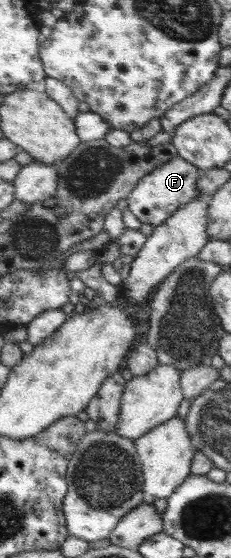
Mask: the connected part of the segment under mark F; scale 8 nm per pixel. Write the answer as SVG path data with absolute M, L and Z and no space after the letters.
M176 154L167 162L163 162L145 176L142 176L135 183L135 186L125 197L126 208L141 223L150 224L155 230L156 226L159 226L174 210L180 209L183 203L199 197L203 199L204 195L195 187L198 176L198 168Z

